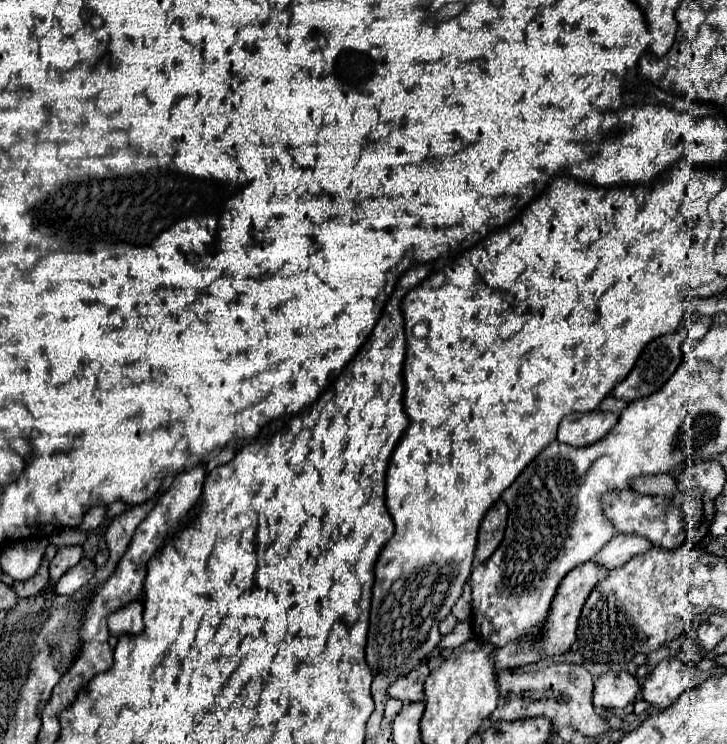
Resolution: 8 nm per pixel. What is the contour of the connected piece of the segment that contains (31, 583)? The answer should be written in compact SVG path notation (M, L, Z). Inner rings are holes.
M43 560L39 572L37 572L33 578L29 578L29 580L25 580L25 582L15 582L13 588L15 588L15 592L17 592L19 598L37 596L37 594L49 584L49 570L47 570L47 566L49 566L49 562Z

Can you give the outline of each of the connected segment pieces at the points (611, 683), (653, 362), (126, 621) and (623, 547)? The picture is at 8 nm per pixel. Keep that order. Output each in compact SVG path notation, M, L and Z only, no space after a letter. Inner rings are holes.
M609 672L595 680L593 686L593 706L601 706L607 710L625 708L633 704L639 692L639 682L635 676L627 672Z
M681 332L667 334L649 342L629 376L619 386L615 386L613 396L625 402L633 402L657 392L683 362L681 342Z
M131 604L129 608L123 608L121 612L113 612L109 616L109 632L113 636L123 636L123 634L141 634L143 632L143 606Z
M613 536L593 558L593 562L605 570L619 568L621 564L629 562L639 552L647 552L649 540L641 540L637 536Z

